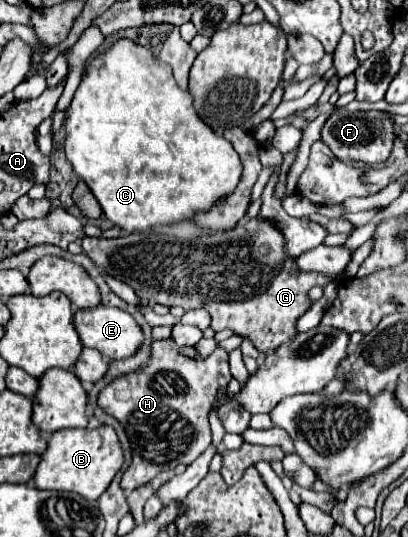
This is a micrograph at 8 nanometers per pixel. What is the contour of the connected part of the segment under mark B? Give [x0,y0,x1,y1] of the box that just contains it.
[34,426,122,500]

